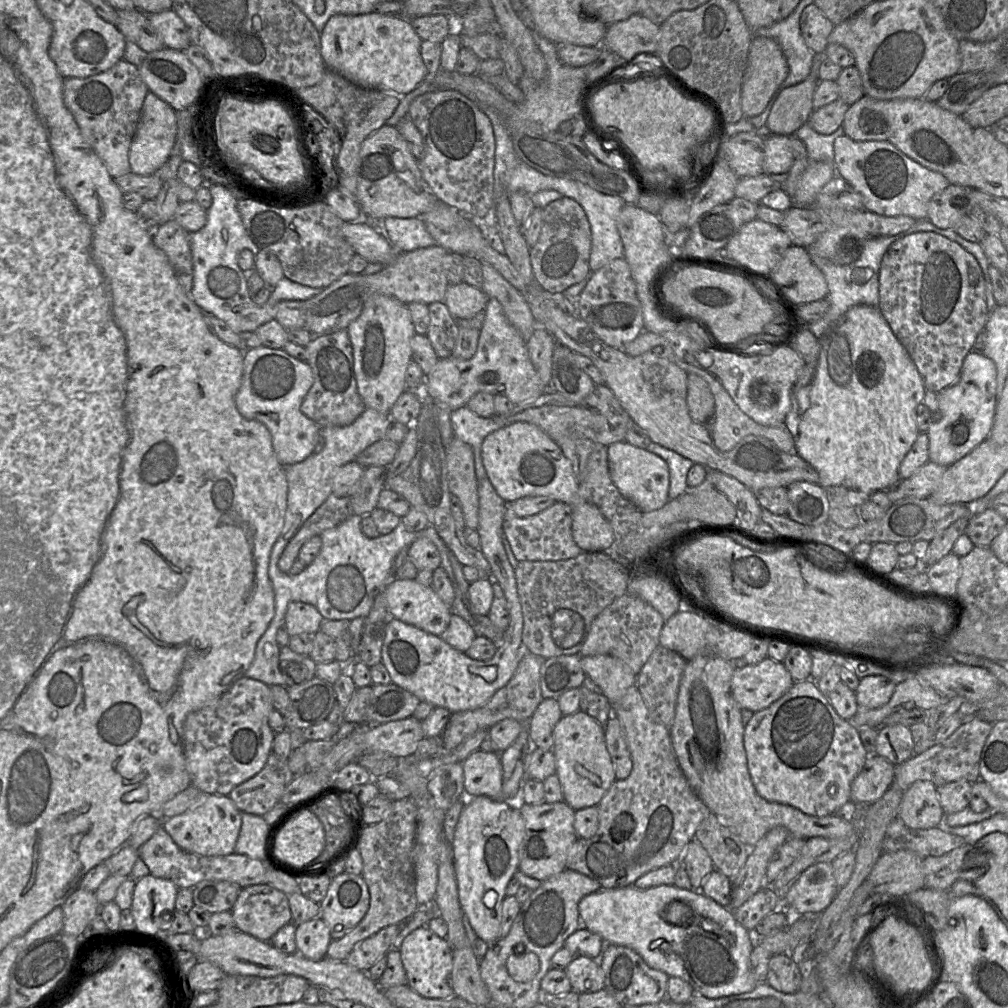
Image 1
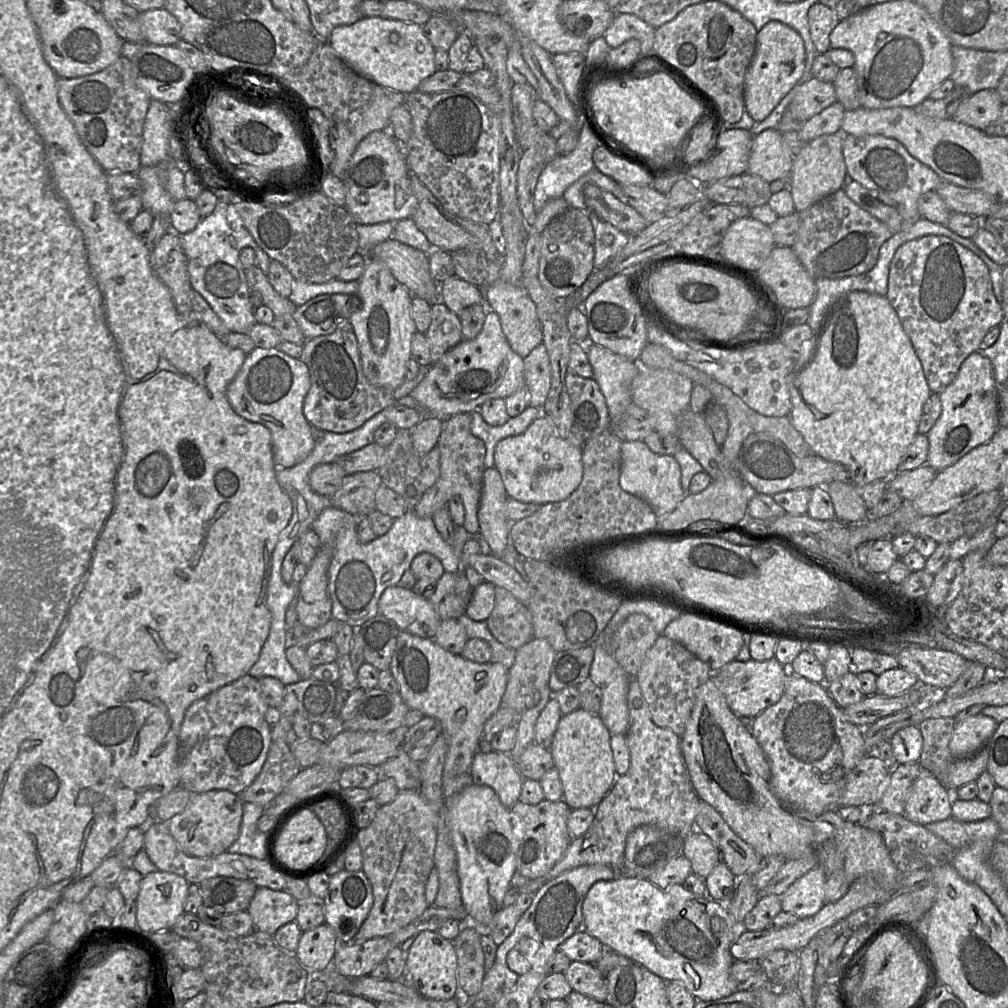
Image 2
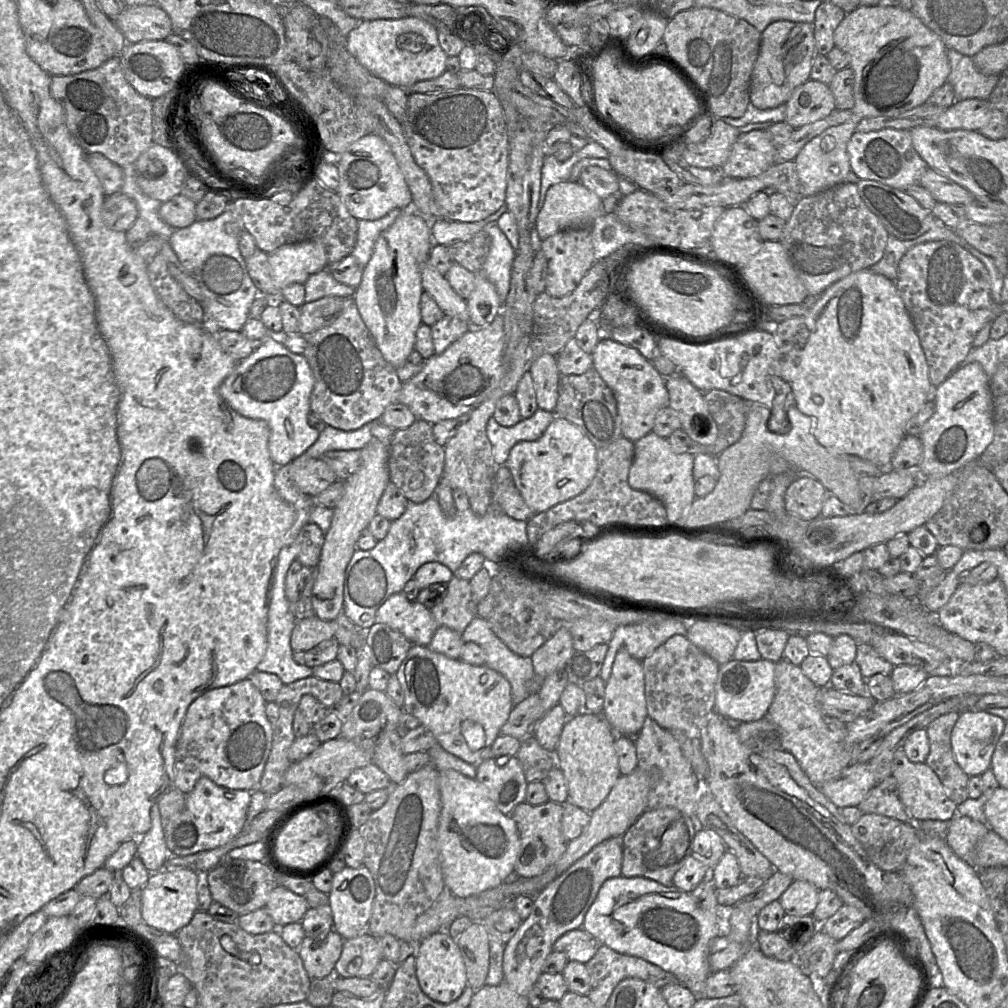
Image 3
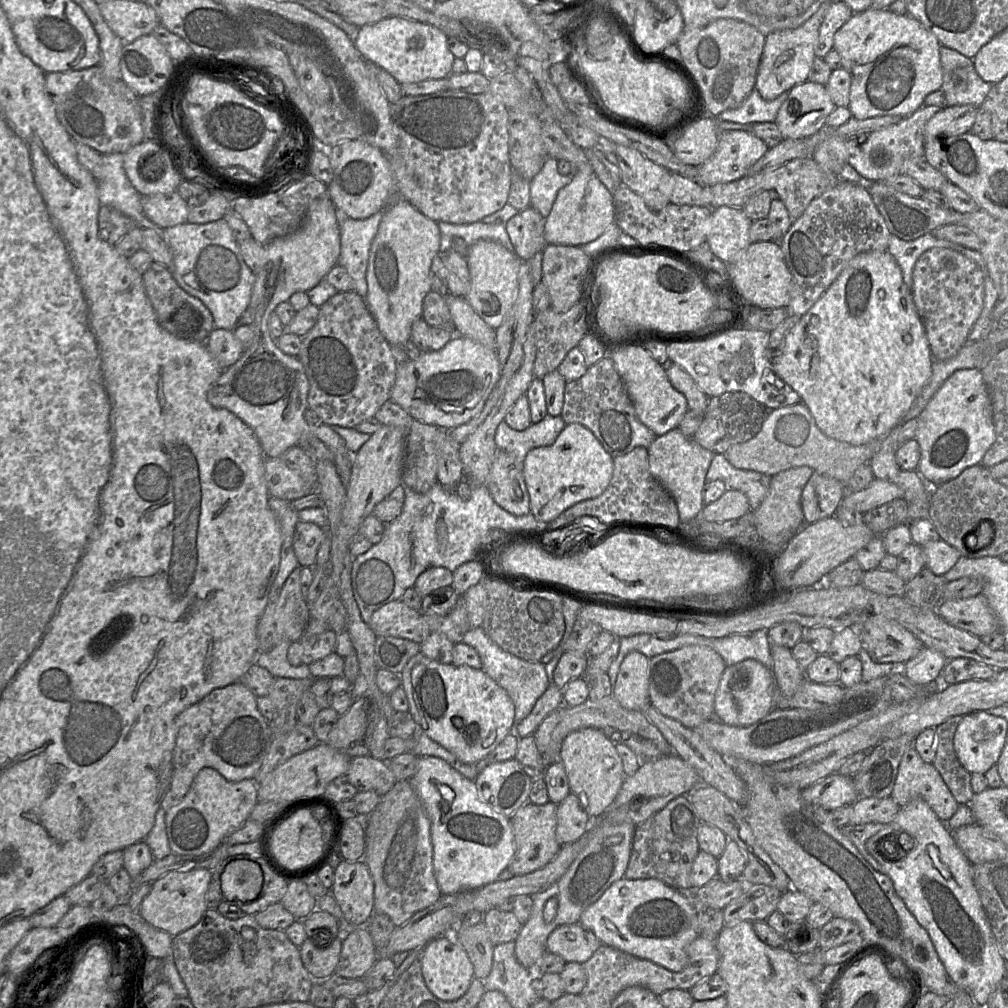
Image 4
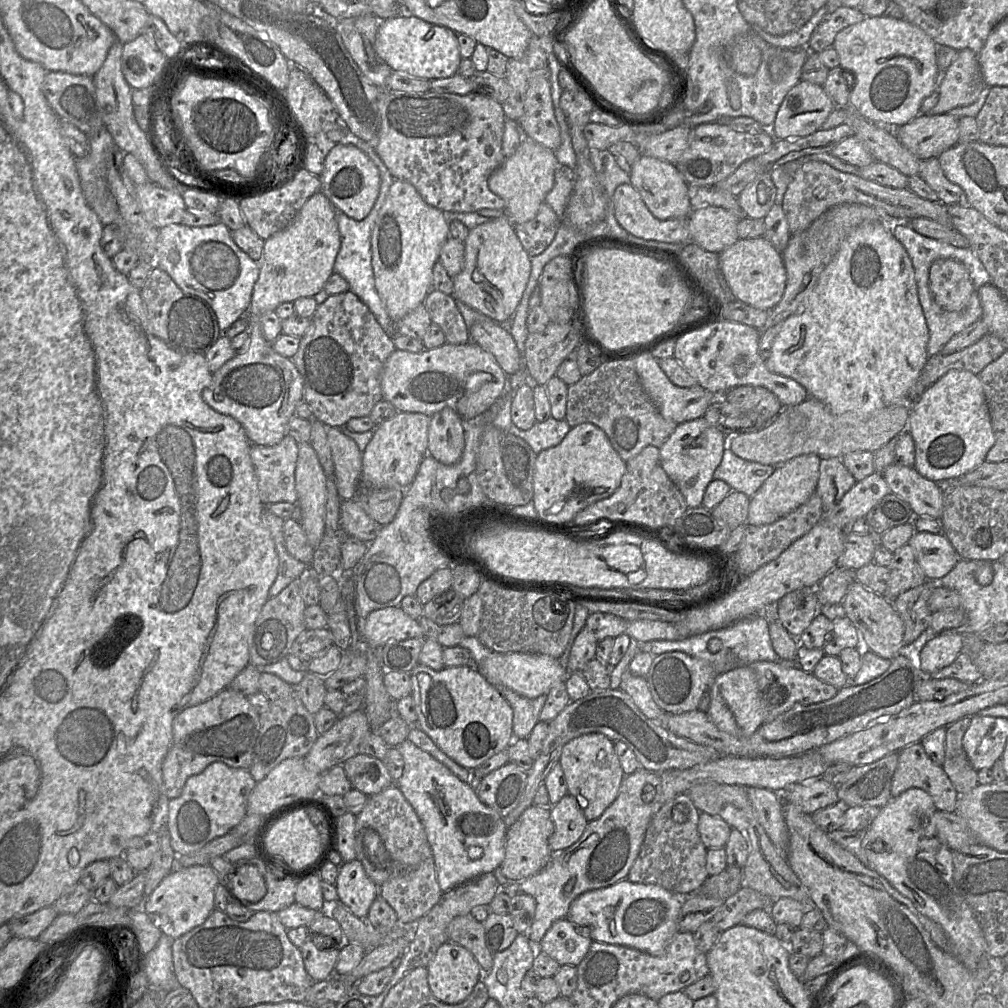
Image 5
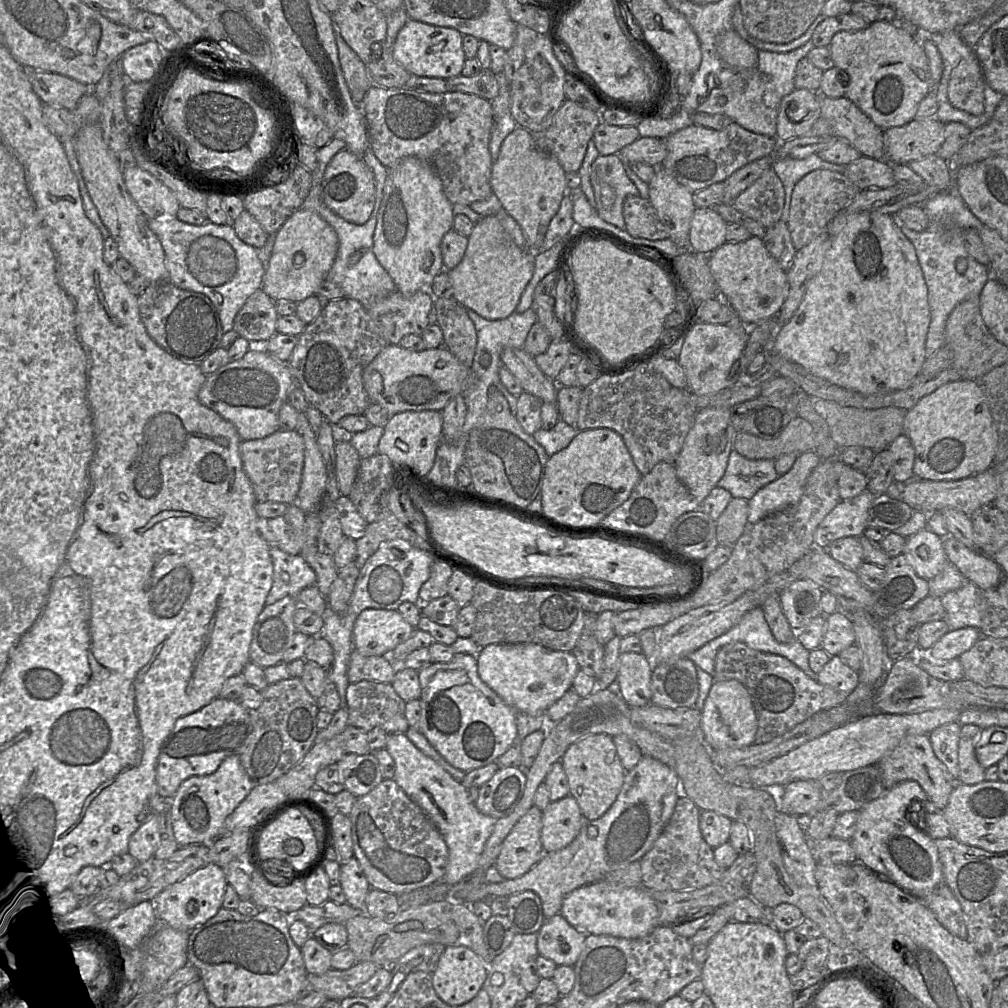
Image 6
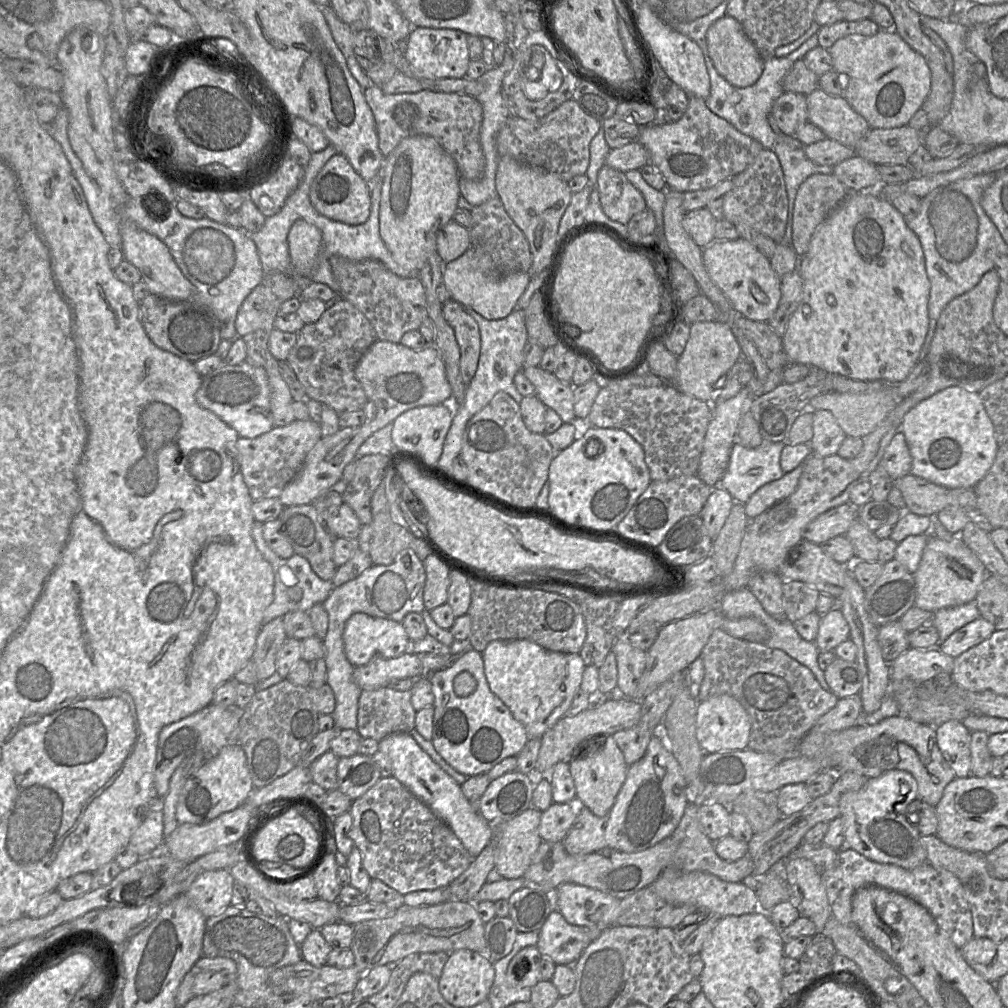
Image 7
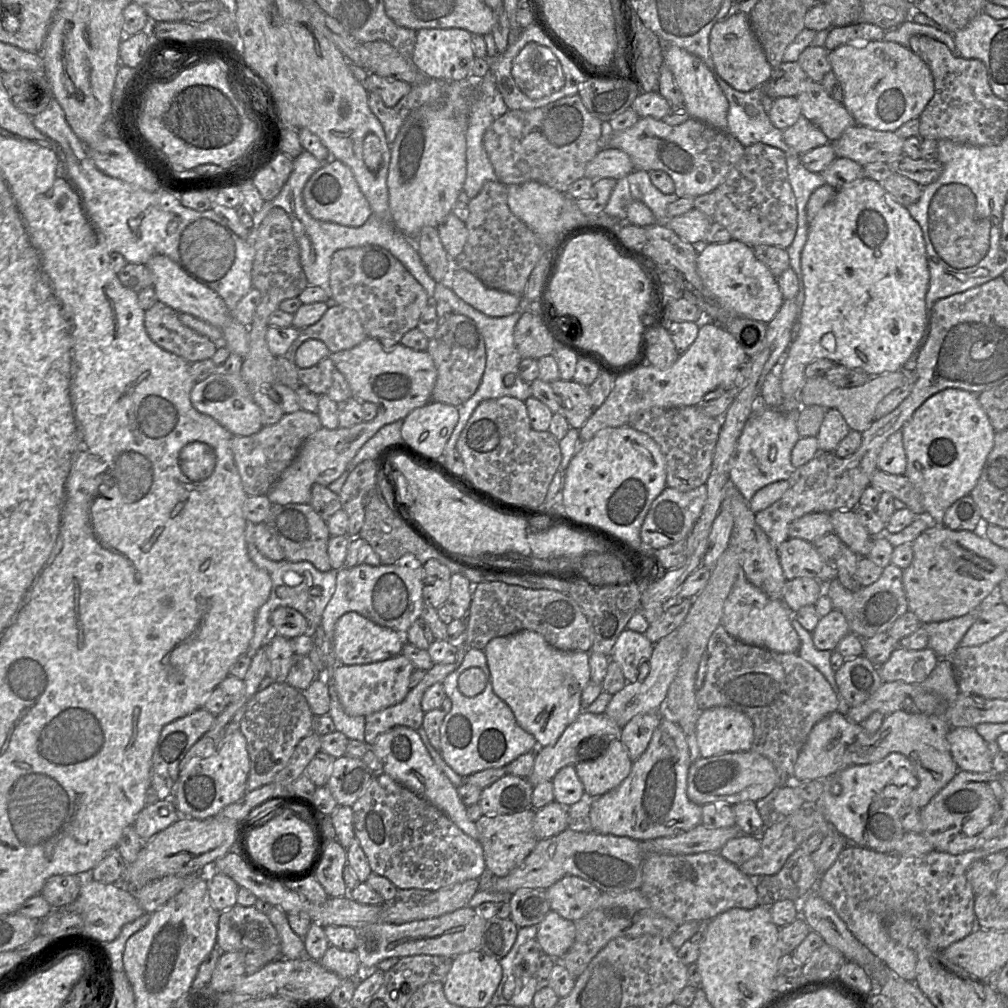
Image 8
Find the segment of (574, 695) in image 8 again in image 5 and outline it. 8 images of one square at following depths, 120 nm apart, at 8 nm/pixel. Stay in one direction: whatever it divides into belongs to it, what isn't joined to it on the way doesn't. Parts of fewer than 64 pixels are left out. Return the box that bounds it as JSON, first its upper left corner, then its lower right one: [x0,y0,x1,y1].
[475,652,569,699]

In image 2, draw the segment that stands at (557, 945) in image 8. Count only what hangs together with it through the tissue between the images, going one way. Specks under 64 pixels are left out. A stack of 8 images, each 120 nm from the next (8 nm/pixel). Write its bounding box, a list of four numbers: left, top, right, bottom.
[558,929,607,964]

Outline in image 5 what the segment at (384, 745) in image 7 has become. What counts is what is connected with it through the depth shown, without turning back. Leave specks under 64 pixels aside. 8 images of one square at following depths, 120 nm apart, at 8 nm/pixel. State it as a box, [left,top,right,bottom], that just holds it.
[394,739,508,893]

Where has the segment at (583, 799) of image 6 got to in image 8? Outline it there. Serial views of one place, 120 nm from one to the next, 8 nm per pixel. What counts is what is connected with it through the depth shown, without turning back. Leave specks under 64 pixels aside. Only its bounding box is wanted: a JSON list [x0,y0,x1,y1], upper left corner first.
[574,738,633,798]

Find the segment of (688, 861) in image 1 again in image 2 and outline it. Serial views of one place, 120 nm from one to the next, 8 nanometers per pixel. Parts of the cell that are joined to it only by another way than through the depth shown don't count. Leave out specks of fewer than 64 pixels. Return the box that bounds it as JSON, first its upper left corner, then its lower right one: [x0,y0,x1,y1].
[682,831,720,879]

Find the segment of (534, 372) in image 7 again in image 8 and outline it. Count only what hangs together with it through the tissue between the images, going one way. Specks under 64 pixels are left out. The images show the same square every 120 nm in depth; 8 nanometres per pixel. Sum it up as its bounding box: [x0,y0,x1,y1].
[550,379,594,429]

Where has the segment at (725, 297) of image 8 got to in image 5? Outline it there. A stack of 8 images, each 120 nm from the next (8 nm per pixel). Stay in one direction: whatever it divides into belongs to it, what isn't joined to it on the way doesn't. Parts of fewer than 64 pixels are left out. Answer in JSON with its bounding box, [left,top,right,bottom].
[719,237,787,311]

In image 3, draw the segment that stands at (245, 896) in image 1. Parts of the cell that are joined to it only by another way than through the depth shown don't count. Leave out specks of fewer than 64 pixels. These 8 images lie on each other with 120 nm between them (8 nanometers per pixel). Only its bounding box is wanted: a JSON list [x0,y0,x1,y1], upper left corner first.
[264,885,309,928]

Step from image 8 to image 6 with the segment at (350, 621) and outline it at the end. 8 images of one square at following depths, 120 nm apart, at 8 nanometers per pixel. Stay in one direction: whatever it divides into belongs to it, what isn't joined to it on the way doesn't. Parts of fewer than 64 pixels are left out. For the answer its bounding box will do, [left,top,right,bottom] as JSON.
[353,609,415,656]

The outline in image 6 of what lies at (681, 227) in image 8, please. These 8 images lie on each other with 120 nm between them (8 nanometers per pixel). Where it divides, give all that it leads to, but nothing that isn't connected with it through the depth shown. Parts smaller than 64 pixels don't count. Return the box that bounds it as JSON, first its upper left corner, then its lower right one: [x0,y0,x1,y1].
[689,208,726,254]

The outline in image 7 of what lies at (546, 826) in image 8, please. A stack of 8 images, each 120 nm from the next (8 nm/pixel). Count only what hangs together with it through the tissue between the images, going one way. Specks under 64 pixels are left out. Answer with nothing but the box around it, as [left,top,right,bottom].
[539,802,577,841]

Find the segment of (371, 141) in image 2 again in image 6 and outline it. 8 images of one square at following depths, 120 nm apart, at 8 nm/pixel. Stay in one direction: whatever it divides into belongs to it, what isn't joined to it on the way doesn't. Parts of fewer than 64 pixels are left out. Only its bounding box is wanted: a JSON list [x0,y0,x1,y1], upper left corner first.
[321,148,375,225]

